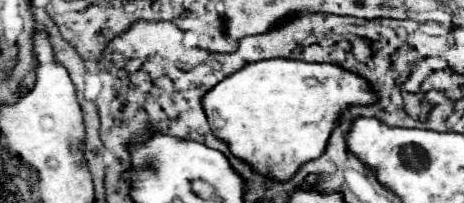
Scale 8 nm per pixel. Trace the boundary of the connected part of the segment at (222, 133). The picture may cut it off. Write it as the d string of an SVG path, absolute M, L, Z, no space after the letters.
M274 58L246 64L242 70L226 76L222 82L218 82L212 90L204 94L202 108L206 112L206 120L212 128L212 134L218 140L226 142L236 158L252 166L254 172L264 174L270 180L284 182L294 178L294 174L304 162L322 156L328 136L338 124L338 116L344 108L352 104L372 104L374 100L376 94L364 78L336 64L310 64L300 60Z

